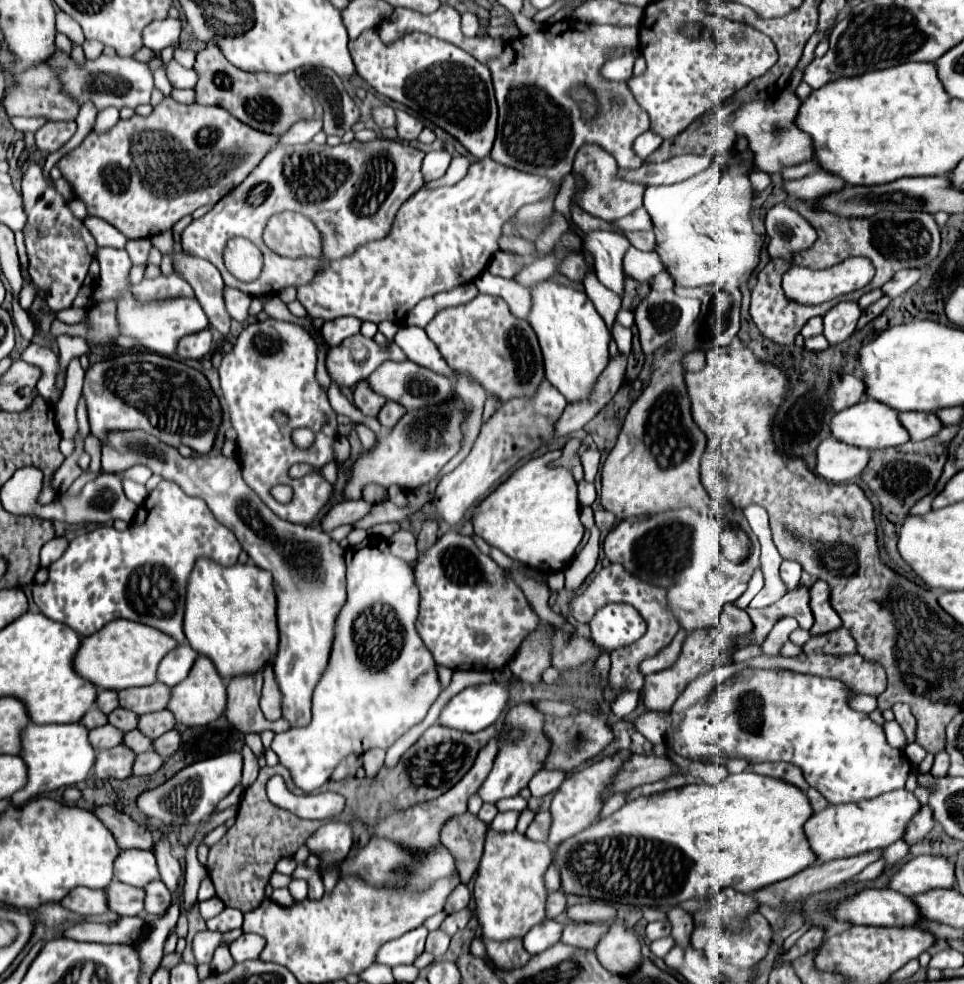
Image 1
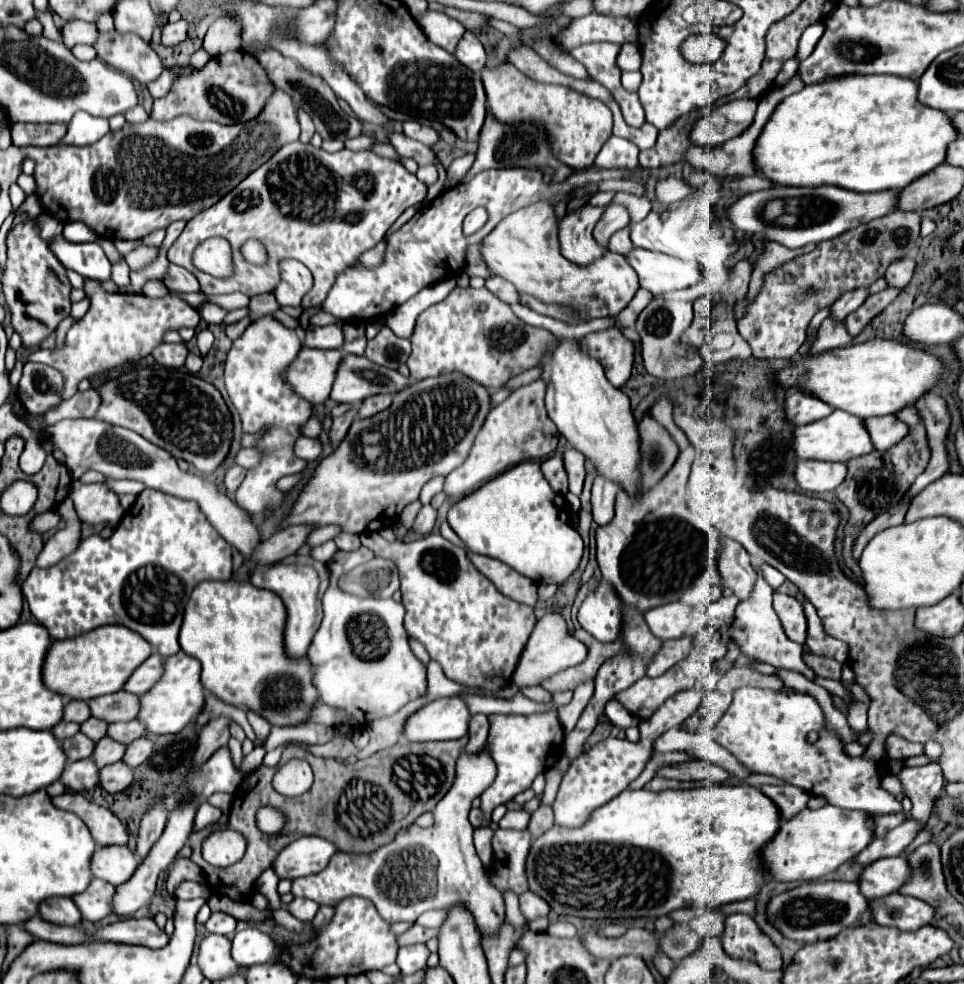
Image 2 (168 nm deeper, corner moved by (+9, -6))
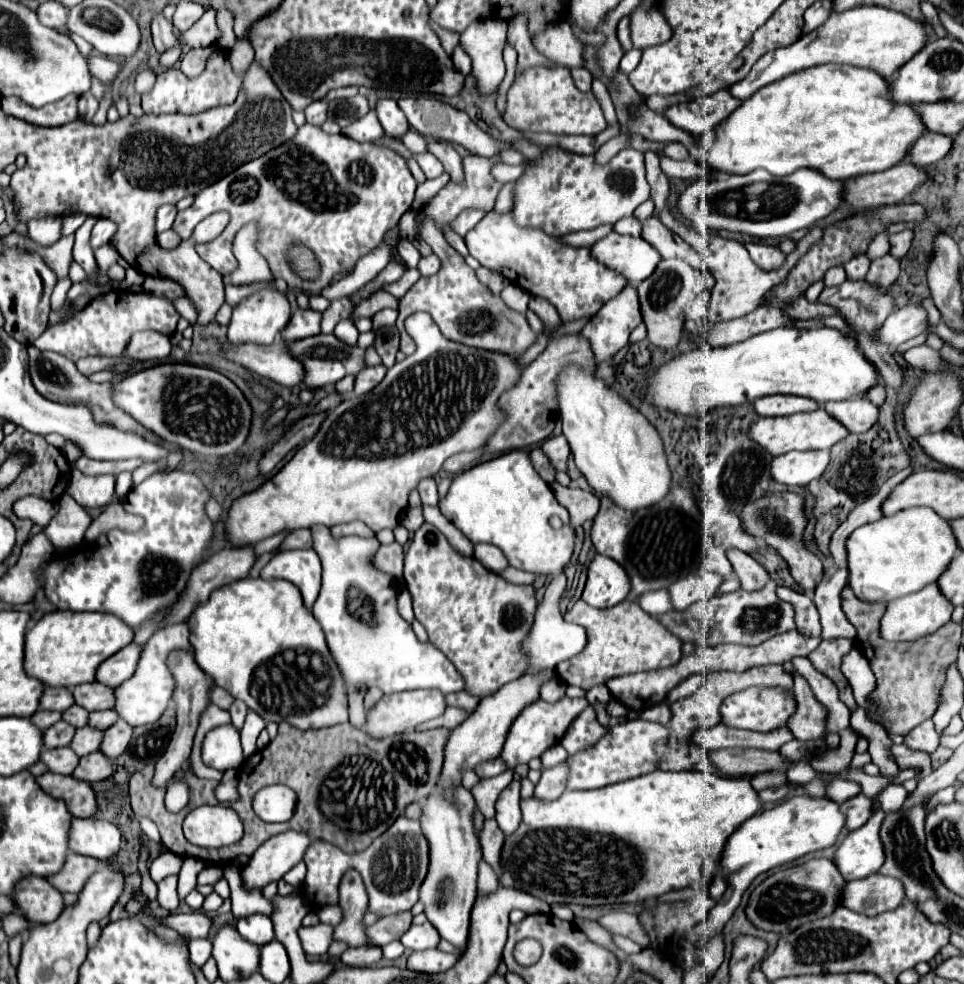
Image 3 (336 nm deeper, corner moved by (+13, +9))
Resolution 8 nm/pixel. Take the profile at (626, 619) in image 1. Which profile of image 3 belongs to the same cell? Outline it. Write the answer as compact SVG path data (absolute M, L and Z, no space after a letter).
M597 554L589 566L583 600L593 608L611 608L619 604L629 592L629 578L625 570L611 558Z

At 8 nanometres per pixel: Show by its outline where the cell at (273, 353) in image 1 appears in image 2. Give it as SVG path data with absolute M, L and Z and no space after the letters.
M265 315L257 321L251 321L245 333L237 341L233 341L233 347L225 361L225 387L231 403L241 415L243 431L257 433L261 429L267 429L257 443L257 447L263 451L263 461L247 473L235 495L237 505L249 513L269 513L271 507L279 505L283 501L283 493L275 487L277 479L281 479L283 475L299 473L307 465L307 461L293 455L293 443L297 437L301 437L301 425L311 417L311 405L299 395L293 395L293 391L289 391L289 385L281 379L281 371L285 371L285 367L297 357L299 349L301 341L297 333L293 329L287 329L275 317Z

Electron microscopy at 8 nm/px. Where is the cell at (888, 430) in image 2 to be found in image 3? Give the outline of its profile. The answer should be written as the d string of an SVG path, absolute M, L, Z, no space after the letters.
M851 398L843 402L829 402L823 404L823 408L837 418L843 426L847 426L853 434L863 434L879 420L879 406L875 406L867 398Z

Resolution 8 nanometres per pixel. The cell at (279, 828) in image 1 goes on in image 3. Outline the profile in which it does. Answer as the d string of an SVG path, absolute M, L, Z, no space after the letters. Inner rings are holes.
M279 724L277 738L269 742L263 750L257 750L253 756L249 756L239 774L239 804L231 806L241 816L245 824L245 834L237 844L219 850L207 850L187 844L181 830L187 812L203 804L217 804L213 796L217 782L213 780L187 778L191 784L191 800L187 808L179 814L169 814L163 804L165 790L155 790L151 786L153 764L149 764L147 768L135 772L129 780L131 808L137 816L151 818L157 824L167 850L179 856L201 858L203 862L213 862L217 866L229 864L239 854L253 854L265 840L289 828L307 832L313 840L319 838L329 844L337 844L345 852L359 852L365 850L375 838L379 838L395 822L395 818L405 812L407 804L433 794L441 774L443 748L447 744L449 732L451 730L447 728L435 728L425 732L403 732L381 740L369 740L351 724L305 732L301 732L299 728L291 728L291 724ZM375 768L383 774L375 774ZM357 780L361 782L361 786L355 786ZM269 784L285 784L297 794L297 810L287 824L265 824L251 810L253 794Z

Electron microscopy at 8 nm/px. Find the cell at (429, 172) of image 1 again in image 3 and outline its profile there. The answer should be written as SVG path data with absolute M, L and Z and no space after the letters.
M425 152L425 154L417 154L415 158L417 158L417 162L427 178L437 178L443 172L443 164L433 154Z

